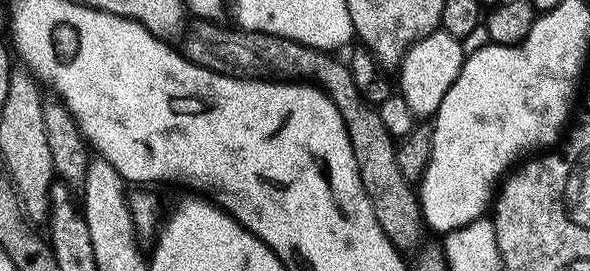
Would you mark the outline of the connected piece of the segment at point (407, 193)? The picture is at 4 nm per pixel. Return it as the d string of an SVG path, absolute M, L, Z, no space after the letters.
M232 28L219 30L217 37L186 36L183 41L184 56L204 69L228 77L315 83L318 89L325 90L335 107L339 107L341 118L349 128L349 142L355 151L355 163L359 167L363 187L371 199L375 219L379 219L387 239L391 239L391 243L402 254L409 255L412 249L412 253L420 250L427 229L423 224L418 194L399 167L395 138L387 131L383 119L379 119L376 108L361 94L359 87L355 87L355 79L348 64L344 60L336 61L332 52L312 49L309 45L286 37L255 33L252 29Z

